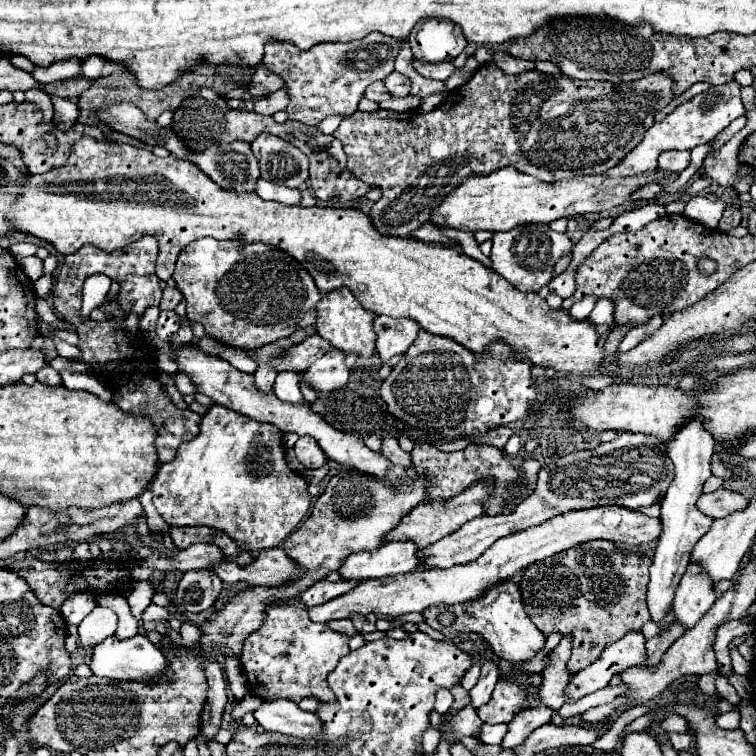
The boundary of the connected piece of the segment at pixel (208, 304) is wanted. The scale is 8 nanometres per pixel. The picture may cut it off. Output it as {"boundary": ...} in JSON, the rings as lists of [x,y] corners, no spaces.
{"boundary":[[[209,236],[199,238],[179,252],[173,280],[187,300],[187,318],[201,322],[207,336],[241,350],[271,344],[279,338],[291,336],[297,328],[315,324],[315,306],[321,300],[315,280],[307,274],[301,262],[265,242],[243,244],[241,240],[215,240]]]}

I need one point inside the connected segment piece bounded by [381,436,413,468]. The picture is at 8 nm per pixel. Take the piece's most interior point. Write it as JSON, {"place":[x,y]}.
{"place":[391,449]}

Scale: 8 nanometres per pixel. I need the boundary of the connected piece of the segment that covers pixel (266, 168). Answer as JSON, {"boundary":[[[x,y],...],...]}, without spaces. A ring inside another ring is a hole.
{"boundary":[[[263,132],[251,142],[251,150],[259,160],[261,178],[289,188],[299,188],[307,180],[307,156],[291,142]]]}

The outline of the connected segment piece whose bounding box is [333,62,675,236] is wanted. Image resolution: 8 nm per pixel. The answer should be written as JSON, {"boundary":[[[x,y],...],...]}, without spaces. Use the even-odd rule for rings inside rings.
{"boundary":[[[495,62],[483,64],[471,82],[455,88],[441,106],[427,114],[407,112],[361,112],[347,116],[333,132],[347,154],[347,170],[361,182],[371,182],[383,190],[383,198],[371,208],[371,222],[383,236],[411,236],[431,220],[433,210],[451,190],[469,176],[515,166],[543,182],[567,180],[579,174],[603,174],[617,166],[653,126],[653,118],[673,100],[673,78],[663,72],[649,74],[627,84],[571,80],[569,76],[549,76],[539,70],[505,74]]]}

